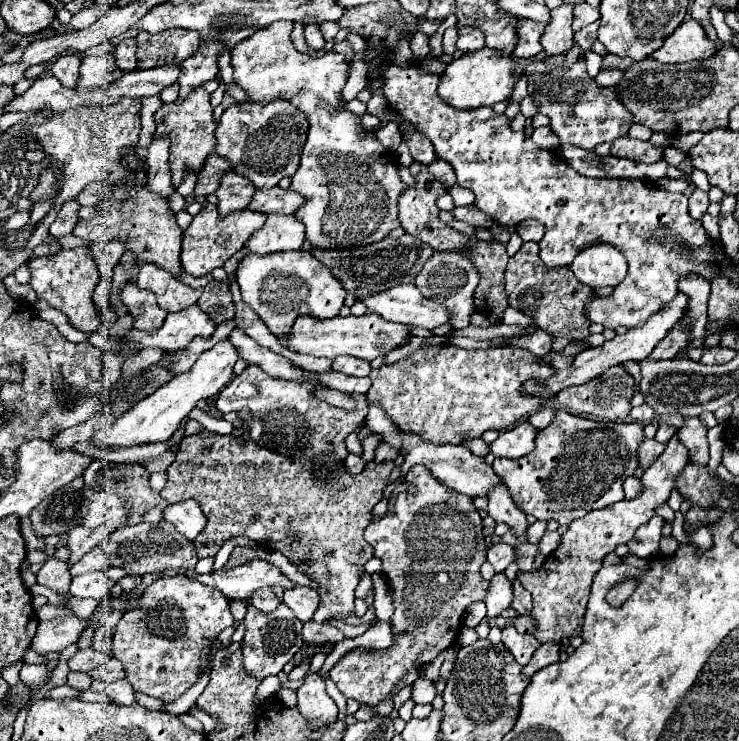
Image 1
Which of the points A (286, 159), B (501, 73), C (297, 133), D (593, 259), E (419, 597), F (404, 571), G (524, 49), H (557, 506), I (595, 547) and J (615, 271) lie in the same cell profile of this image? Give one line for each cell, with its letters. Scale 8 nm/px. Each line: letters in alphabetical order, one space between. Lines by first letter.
A C
B
D J
E F
G
H
I

